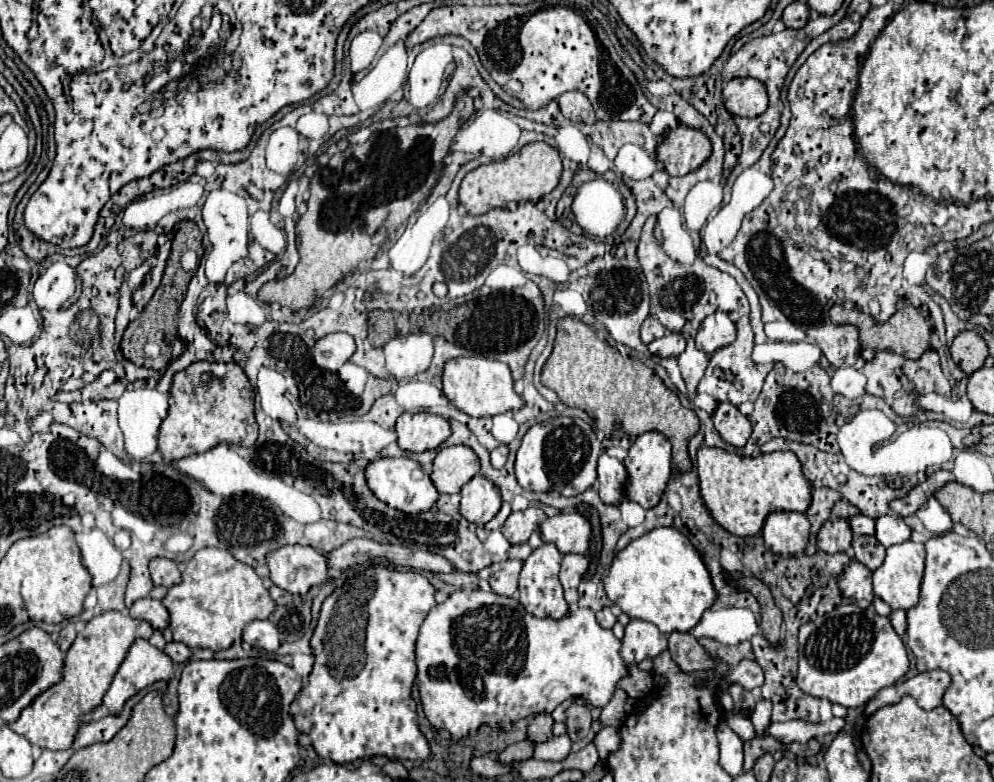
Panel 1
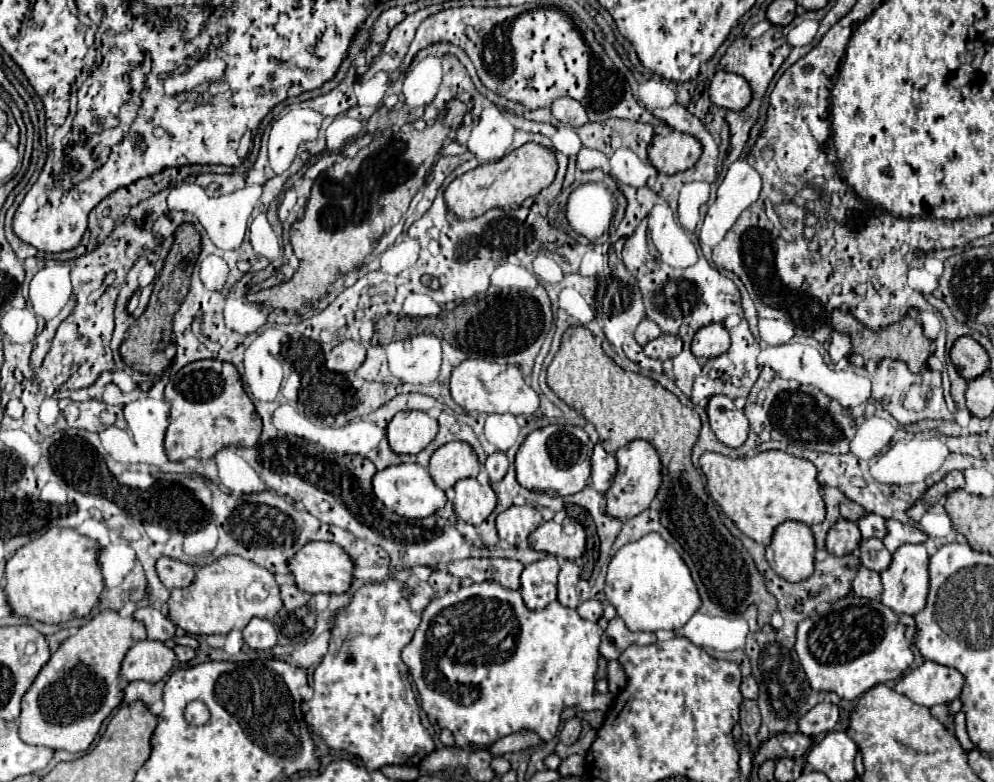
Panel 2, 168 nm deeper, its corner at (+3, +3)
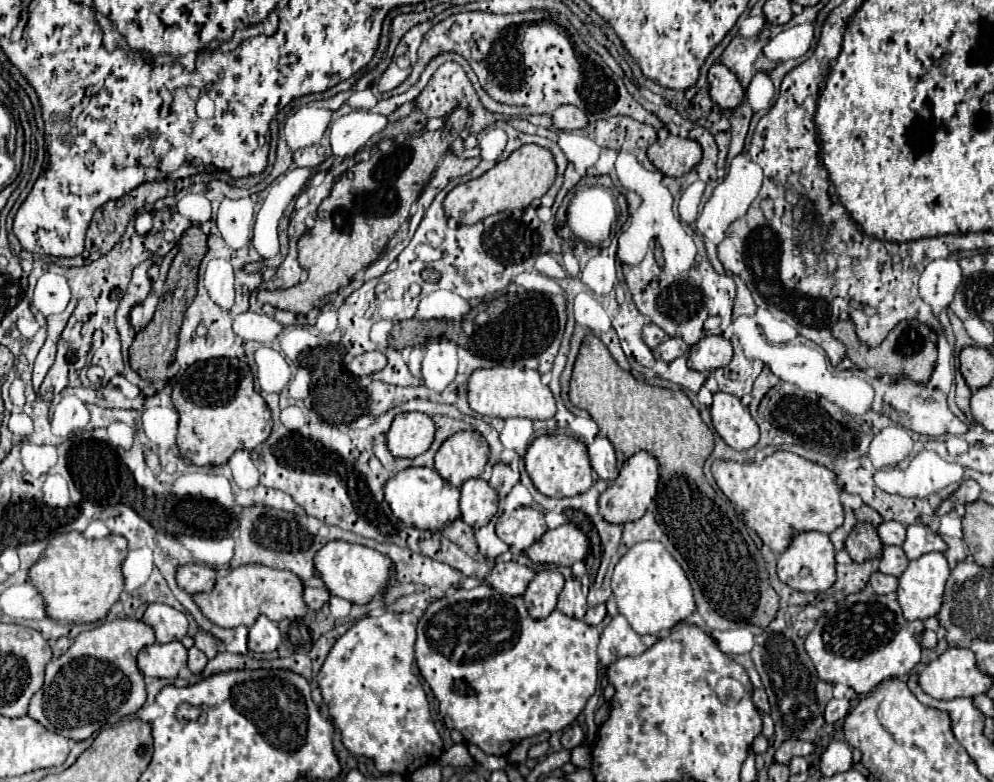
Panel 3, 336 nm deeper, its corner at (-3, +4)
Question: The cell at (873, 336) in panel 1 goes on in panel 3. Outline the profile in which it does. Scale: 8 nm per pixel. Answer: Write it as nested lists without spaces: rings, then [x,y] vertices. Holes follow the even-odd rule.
[[[850,320],[846,322],[836,322],[832,326],[832,336],[838,338],[840,342],[844,342],[846,346],[846,356],[852,360],[852,364],[858,370],[874,370],[878,376],[890,376],[890,378],[910,378],[912,382],[918,384],[926,384],[932,376],[934,364],[936,364],[936,344],[932,340],[932,330],[918,322],[918,320],[906,320],[900,322],[886,338],[880,346],[876,348],[868,348],[866,344],[862,344],[856,336],[856,328]]]

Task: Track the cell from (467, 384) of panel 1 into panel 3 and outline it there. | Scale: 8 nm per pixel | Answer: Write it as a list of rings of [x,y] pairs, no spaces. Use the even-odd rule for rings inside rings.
[[[494,366],[476,370],[468,382],[468,400],[474,412],[494,418],[522,416],[528,420],[550,420],[556,414],[554,394],[546,384],[542,384],[540,374],[536,370],[518,366]]]

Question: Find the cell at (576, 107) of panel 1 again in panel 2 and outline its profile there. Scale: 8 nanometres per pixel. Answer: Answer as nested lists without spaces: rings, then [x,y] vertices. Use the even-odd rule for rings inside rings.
[[[560,97],[552,103],[552,115],[572,127],[582,127],[584,123],[588,123],[588,115],[586,109],[582,107],[580,101],[572,99],[572,97]]]

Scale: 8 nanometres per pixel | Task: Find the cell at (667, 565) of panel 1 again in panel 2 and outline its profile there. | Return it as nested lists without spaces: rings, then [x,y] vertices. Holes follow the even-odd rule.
[[[648,533],[642,539],[624,545],[612,557],[604,593],[632,631],[680,629],[702,605],[688,565],[660,533]]]

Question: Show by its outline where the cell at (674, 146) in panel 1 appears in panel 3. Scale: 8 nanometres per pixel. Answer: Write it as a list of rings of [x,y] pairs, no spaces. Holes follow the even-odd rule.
[[[668,136],[648,148],[648,158],[664,176],[682,176],[702,160],[702,148],[694,140]]]

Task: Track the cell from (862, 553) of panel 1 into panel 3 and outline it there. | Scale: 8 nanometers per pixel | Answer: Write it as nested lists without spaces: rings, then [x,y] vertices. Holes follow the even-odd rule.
[[[884,546],[882,556],[880,556],[880,572],[892,574],[892,576],[902,576],[902,572],[908,568],[908,558],[902,552],[900,546]]]

